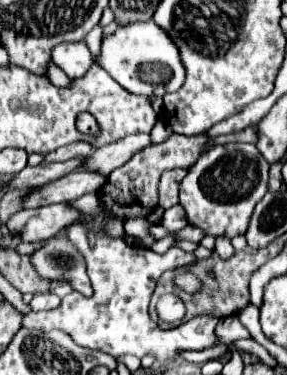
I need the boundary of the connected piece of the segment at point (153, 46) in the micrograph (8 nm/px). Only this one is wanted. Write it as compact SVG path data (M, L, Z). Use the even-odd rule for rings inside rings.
M152 19L120 25L112 35L104 35L96 63L126 91L136 95L164 95L178 91L184 83L184 65L180 61L178 47Z

